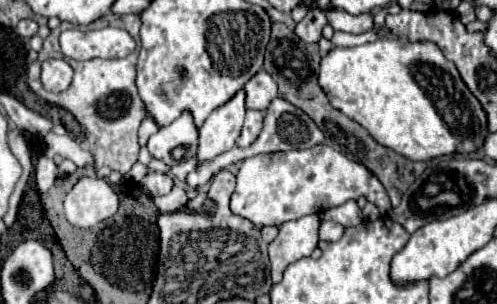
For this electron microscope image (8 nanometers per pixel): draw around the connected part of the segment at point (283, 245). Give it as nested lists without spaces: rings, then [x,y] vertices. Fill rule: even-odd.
[[[310,214],[280,226],[278,236],[270,242],[270,264],[274,284],[280,282],[286,266],[314,252],[318,244],[318,226],[320,226],[318,214]]]

